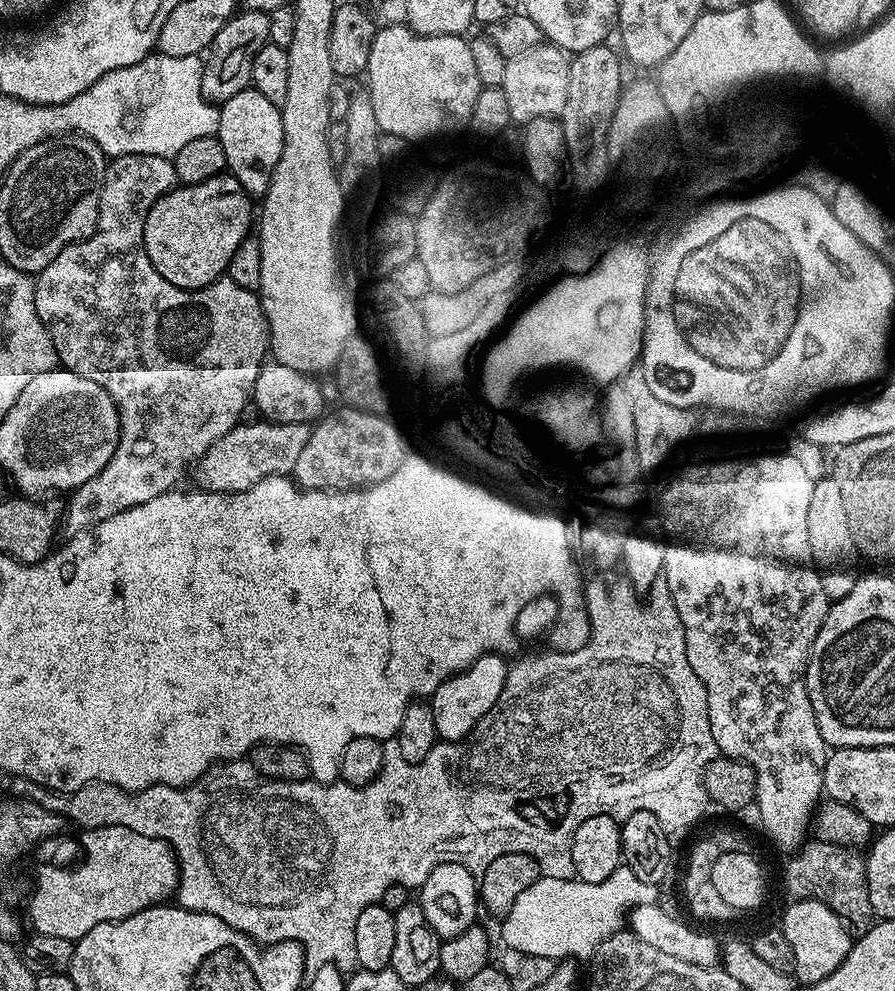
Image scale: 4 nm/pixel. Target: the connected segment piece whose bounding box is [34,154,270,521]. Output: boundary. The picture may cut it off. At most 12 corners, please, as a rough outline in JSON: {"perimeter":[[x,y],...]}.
{"perimeter":[[167,156],[109,159],[96,233],[40,271],[67,371],[116,404],[93,521],[173,491],[241,423],[260,297],[179,288],[144,219]]}

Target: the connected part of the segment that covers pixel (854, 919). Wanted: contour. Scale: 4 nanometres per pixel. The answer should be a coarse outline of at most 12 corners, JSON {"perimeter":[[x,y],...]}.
{"perimeter":[[807,843],[788,864],[792,900],[822,902],[854,938],[874,913],[859,851]]}

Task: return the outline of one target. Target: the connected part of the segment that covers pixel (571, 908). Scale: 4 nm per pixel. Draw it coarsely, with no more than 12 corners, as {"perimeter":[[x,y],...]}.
{"perimeter":[[541,875],[500,924],[506,948],[589,959],[657,885]]}

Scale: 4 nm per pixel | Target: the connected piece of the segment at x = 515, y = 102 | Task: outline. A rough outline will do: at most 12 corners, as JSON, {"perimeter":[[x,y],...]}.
{"perimeter":[[551,42],[508,57],[513,121],[563,113],[569,53]]}

